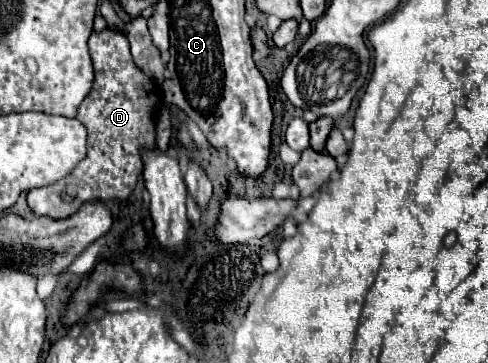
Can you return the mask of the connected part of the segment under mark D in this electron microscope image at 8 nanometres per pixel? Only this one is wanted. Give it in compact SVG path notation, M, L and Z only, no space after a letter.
M114 30L92 32L88 48L96 78L90 94L78 108L78 120L88 130L88 154L66 180L60 180L60 184L28 192L28 206L40 216L64 218L72 216L84 202L126 200L134 192L144 170L140 152L156 148L154 110L160 102L160 90L134 66L128 38Z

